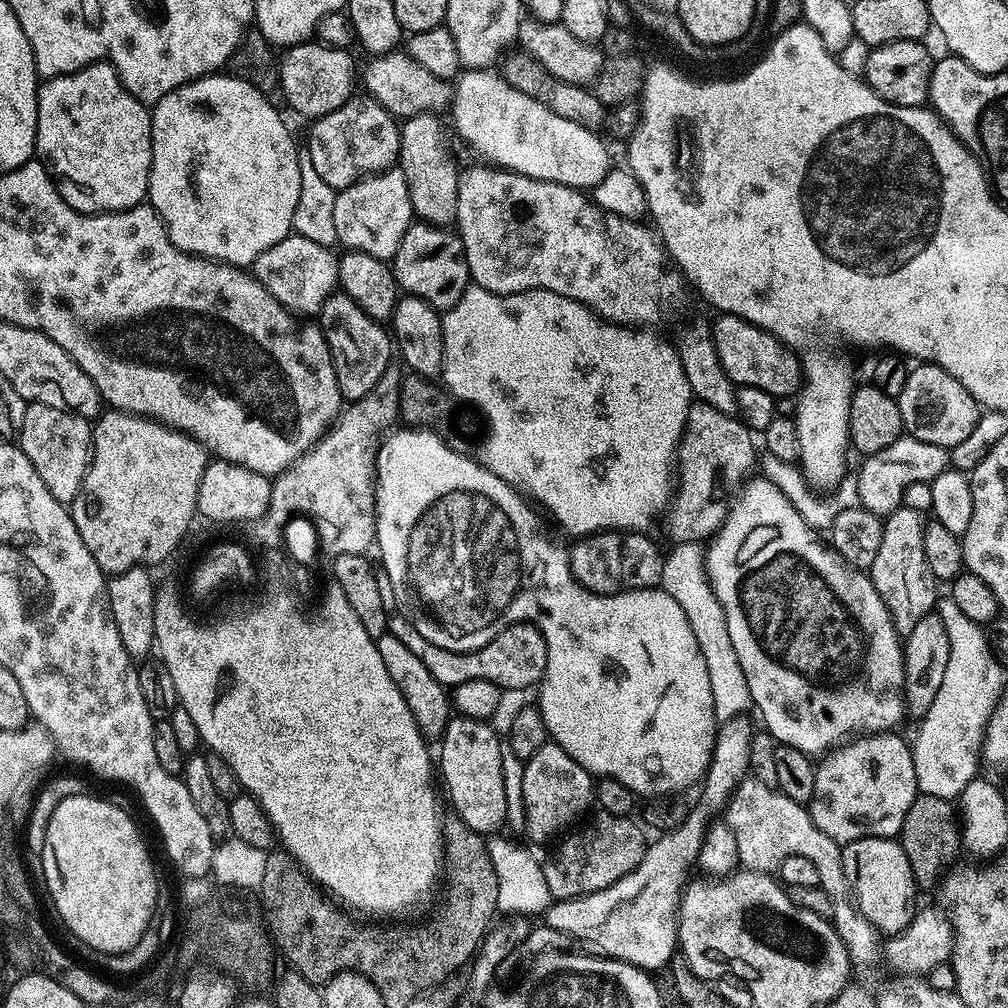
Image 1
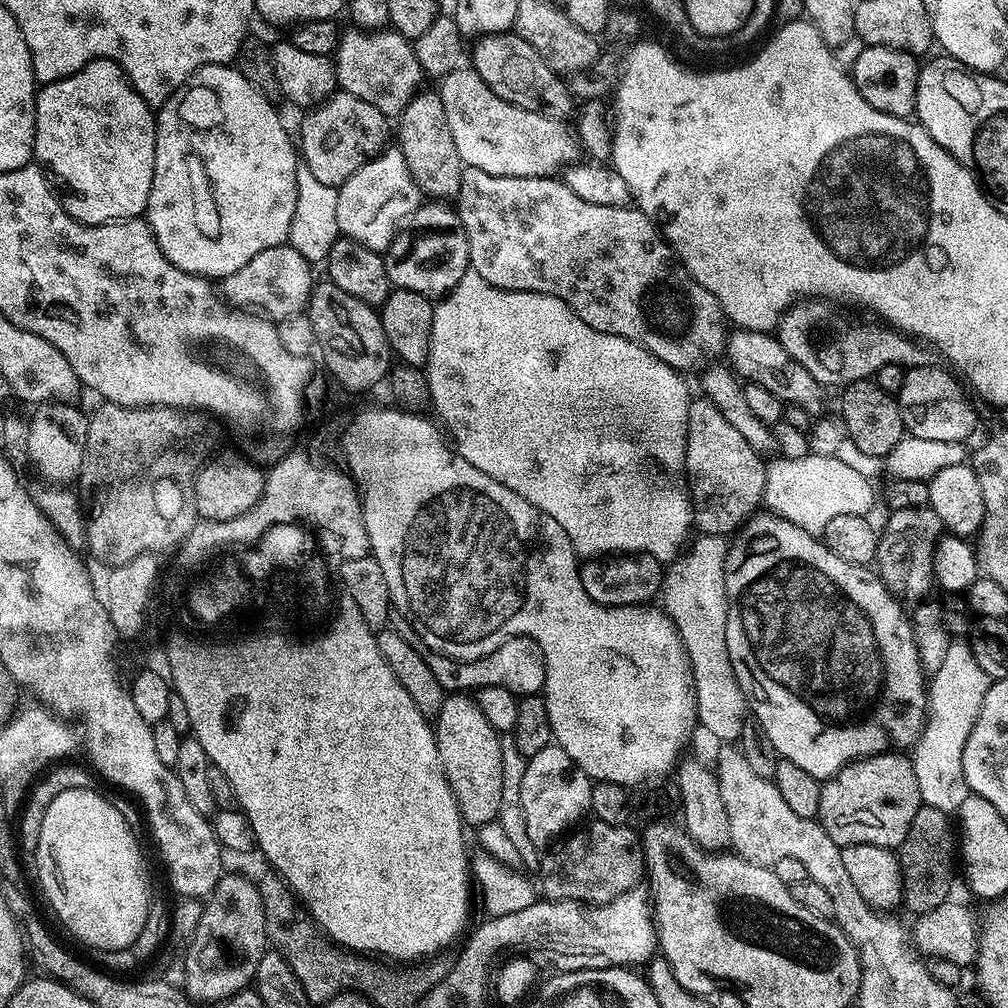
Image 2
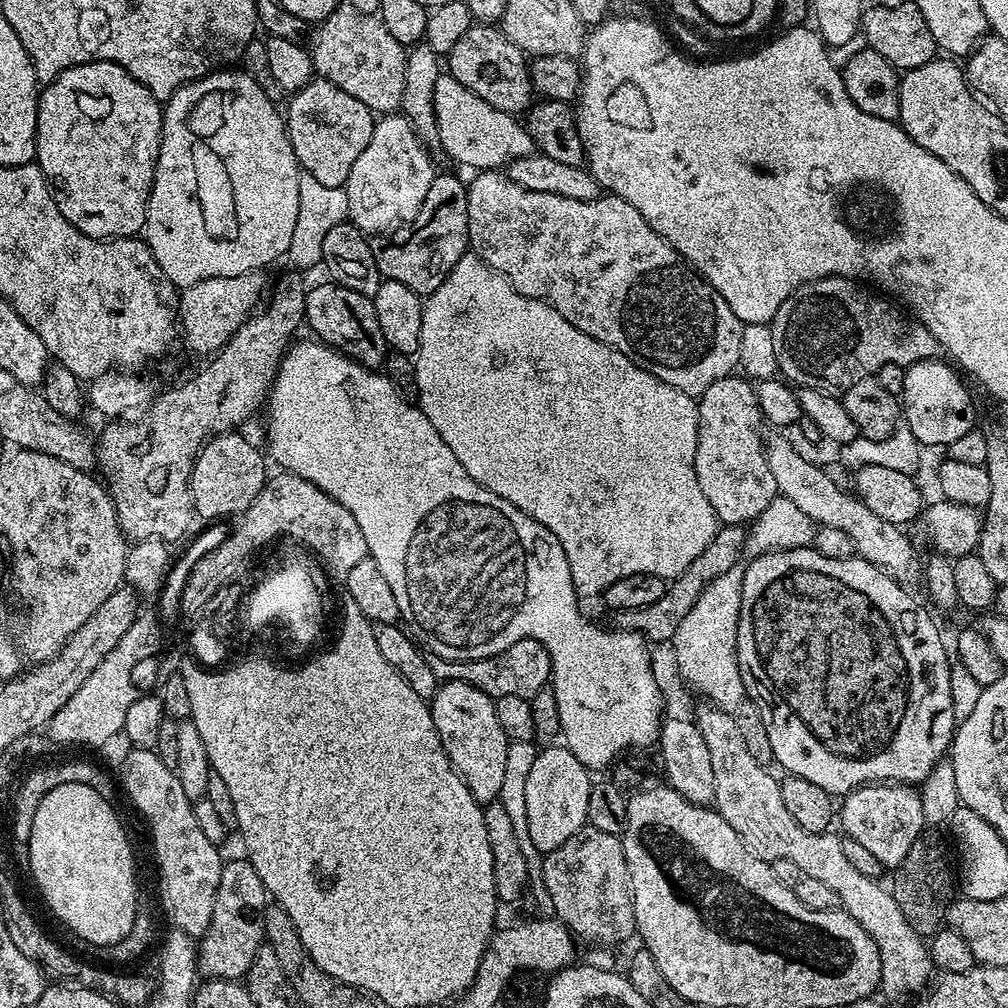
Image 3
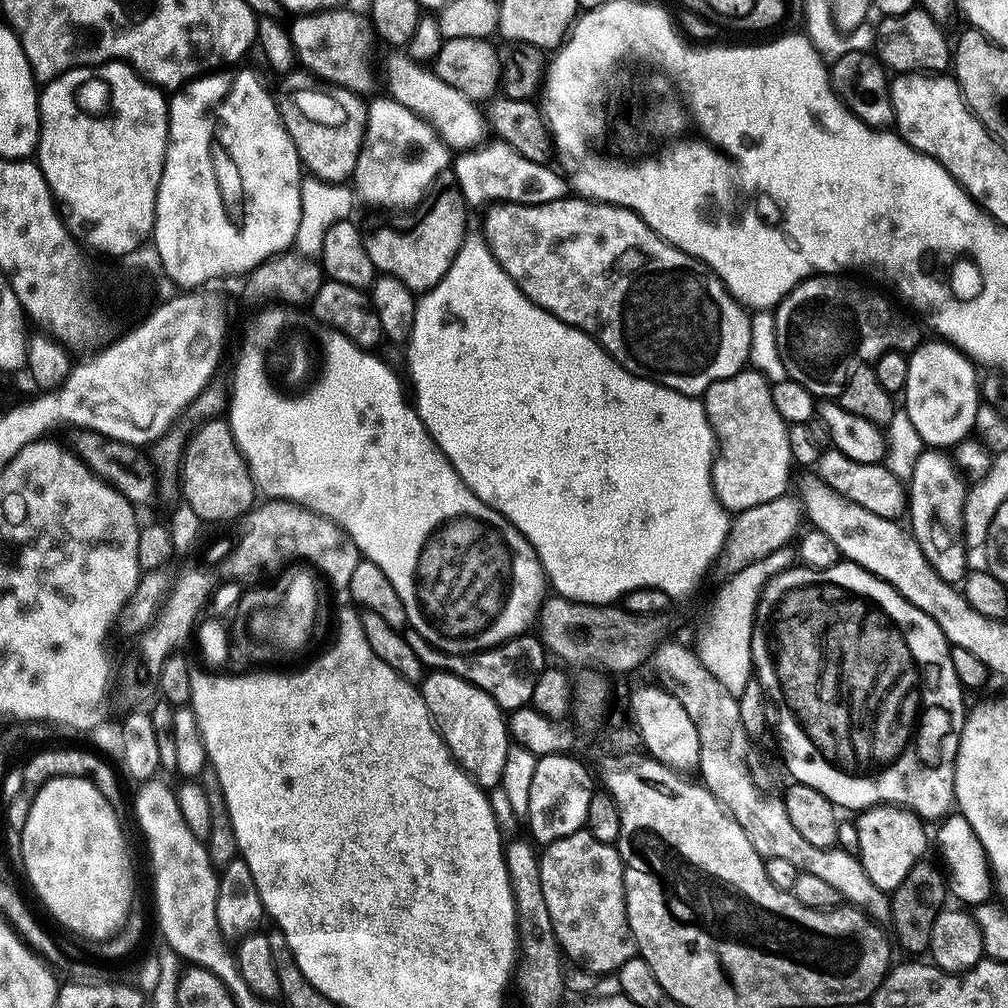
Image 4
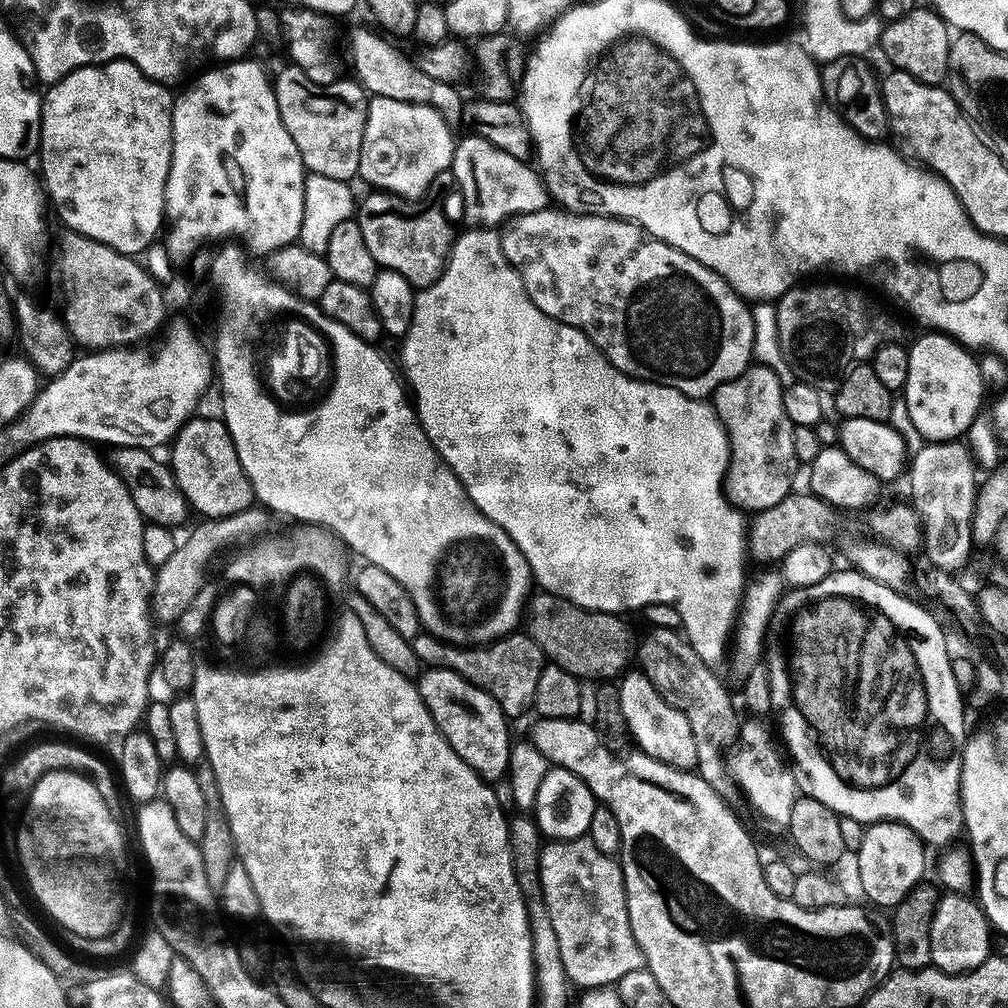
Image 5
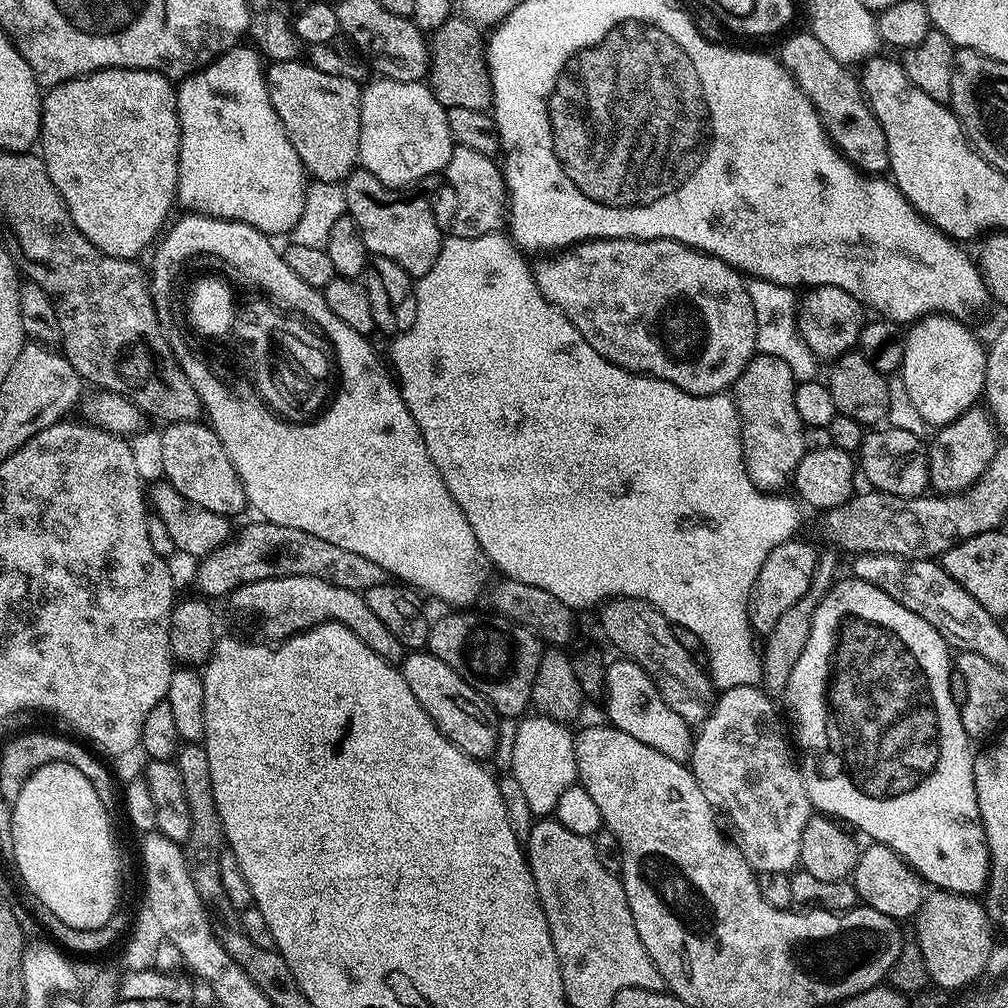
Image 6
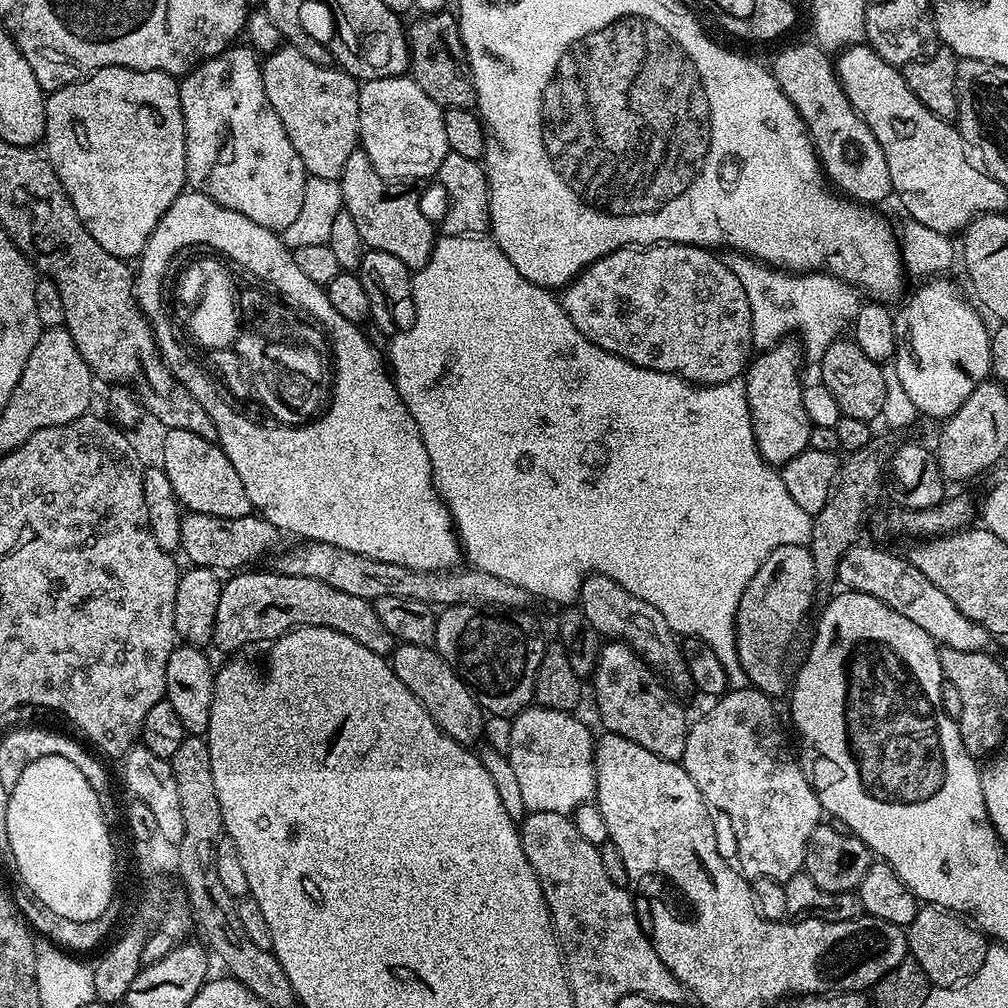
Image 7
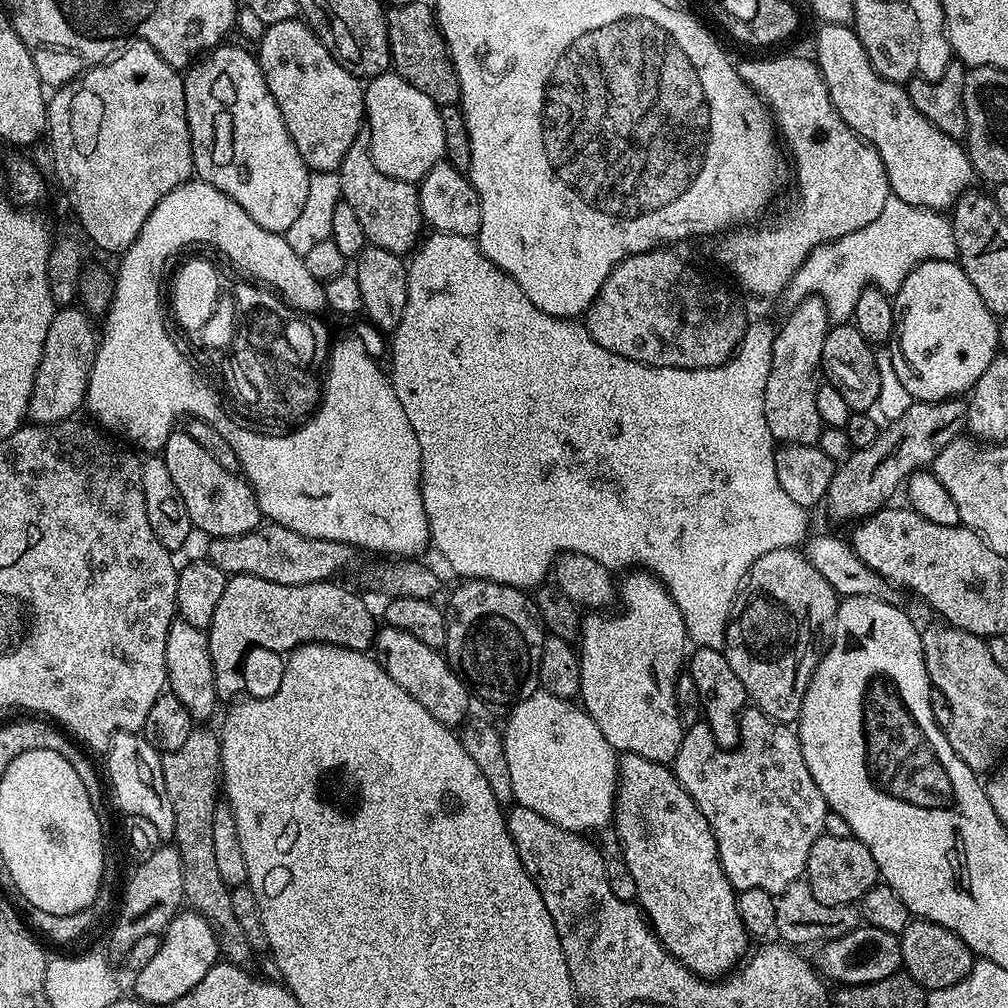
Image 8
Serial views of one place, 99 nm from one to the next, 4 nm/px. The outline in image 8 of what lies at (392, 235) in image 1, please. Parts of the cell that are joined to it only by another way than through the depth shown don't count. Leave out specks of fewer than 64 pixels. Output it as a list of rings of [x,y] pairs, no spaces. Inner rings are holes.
[[[395,71],[371,77],[364,89],[364,114],[370,134],[374,166],[390,178],[419,182],[433,166],[444,160],[440,108],[422,90],[410,86]]]

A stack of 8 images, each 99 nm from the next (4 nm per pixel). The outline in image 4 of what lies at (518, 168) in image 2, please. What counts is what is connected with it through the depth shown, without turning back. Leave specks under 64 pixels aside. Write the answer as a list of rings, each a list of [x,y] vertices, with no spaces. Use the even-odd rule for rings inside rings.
[[[396,50],[388,60],[388,92],[391,99],[406,106],[418,118],[431,124],[432,129],[440,135],[441,140],[452,150],[471,150],[485,143],[486,116],[478,109],[477,101],[466,98],[454,86],[442,82],[435,71],[425,70],[419,63],[411,60],[403,51]]]

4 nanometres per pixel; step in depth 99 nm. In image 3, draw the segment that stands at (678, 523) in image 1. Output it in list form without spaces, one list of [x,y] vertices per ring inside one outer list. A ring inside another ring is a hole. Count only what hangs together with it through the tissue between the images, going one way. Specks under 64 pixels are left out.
[[[740,374],[718,378],[698,397],[696,409],[698,450],[694,454],[694,474],[717,521],[724,526],[744,526],[759,520],[778,493],[764,457],[764,440],[759,432],[762,417],[753,381]]]

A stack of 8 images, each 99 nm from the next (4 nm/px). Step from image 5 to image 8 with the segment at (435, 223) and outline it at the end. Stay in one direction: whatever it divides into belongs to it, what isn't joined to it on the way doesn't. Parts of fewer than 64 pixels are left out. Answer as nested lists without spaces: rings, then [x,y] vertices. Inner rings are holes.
[[[362,126],[346,150],[346,158],[342,158],[342,166],[338,170],[342,182],[343,203],[354,206],[354,214],[362,225],[364,238],[368,244],[378,246],[382,250],[390,250],[398,257],[404,252],[411,253],[421,243],[420,228],[425,227],[424,215],[420,213],[420,193],[417,185],[411,180],[390,178],[374,166],[370,134],[367,127]]]

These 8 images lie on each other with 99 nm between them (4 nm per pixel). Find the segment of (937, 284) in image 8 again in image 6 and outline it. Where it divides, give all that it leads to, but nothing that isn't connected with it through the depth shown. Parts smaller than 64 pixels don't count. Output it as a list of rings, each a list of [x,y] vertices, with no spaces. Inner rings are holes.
[[[933,314],[907,329],[902,369],[906,394],[910,394],[910,402],[914,402],[918,414],[929,426],[954,422],[973,408],[984,391],[986,348],[964,324],[967,323],[947,314]]]

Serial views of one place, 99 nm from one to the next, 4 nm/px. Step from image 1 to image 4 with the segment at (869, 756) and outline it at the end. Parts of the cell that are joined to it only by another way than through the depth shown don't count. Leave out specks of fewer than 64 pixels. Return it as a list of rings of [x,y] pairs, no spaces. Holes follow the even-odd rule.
[[[873,806],[863,809],[855,817],[856,834],[858,836],[858,853],[866,874],[870,874],[870,882],[878,886],[885,894],[895,892],[896,887],[910,874],[910,870],[925,859],[930,844],[930,832],[927,832],[925,821],[915,812],[909,812],[899,806]]]

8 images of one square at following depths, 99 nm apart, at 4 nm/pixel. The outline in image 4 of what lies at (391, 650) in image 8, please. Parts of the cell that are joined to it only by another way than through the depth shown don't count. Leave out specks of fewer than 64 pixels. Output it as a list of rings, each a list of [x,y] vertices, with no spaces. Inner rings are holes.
[[[429,671],[418,685],[422,698],[426,702],[426,710],[432,716],[432,723],[440,732],[440,737],[444,739],[444,744],[456,760],[456,763],[468,773],[469,778],[485,790],[495,789],[502,778],[502,770],[506,766],[506,754],[510,747],[510,737],[505,713],[496,705],[494,698],[478,686],[474,686],[469,680],[458,678],[449,672]]]

